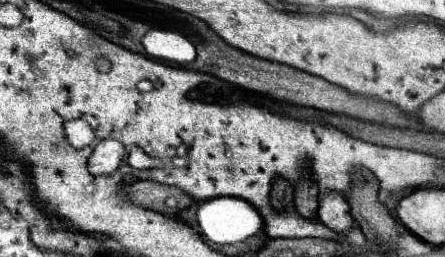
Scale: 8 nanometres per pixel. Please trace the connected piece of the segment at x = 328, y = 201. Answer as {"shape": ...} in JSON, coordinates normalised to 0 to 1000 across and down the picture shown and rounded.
{"shape":[[[726,751],[721,759],[712,852],[757,907],[775,907],[793,883],[793,844],[784,829],[784,798],[780,798],[775,767],[762,751]]]}

